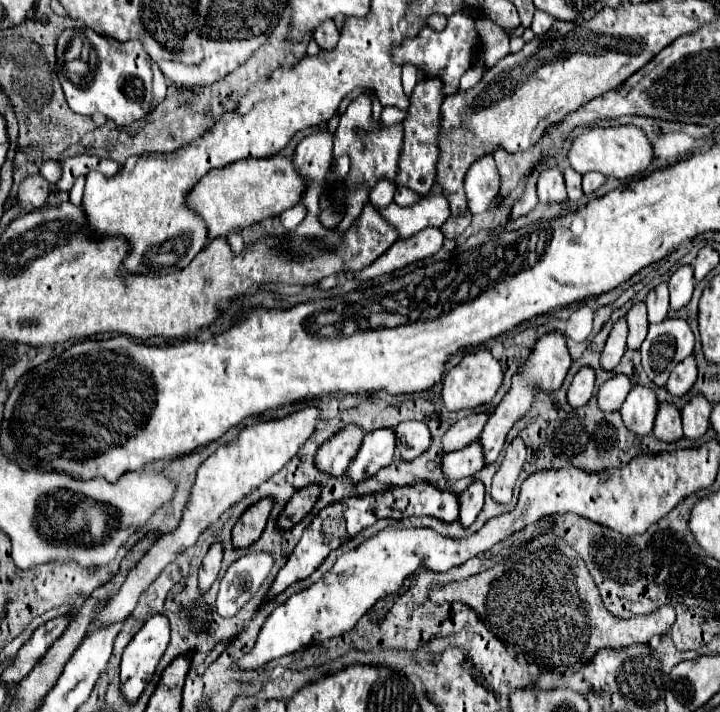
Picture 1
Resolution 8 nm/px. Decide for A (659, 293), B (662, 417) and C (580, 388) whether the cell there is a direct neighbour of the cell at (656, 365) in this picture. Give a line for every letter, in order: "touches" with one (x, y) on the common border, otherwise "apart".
A: touches (658, 322)
B: apart
C: apart

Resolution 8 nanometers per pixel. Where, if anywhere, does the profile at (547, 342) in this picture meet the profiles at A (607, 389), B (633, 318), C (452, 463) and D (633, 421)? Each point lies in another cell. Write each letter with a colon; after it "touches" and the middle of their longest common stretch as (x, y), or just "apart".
A: apart
B: apart
C: touches (484, 450)
D: apart

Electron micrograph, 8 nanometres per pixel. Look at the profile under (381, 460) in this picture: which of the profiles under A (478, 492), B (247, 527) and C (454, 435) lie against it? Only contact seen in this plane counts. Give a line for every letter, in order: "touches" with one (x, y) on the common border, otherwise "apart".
A: apart
B: apart
C: apart

